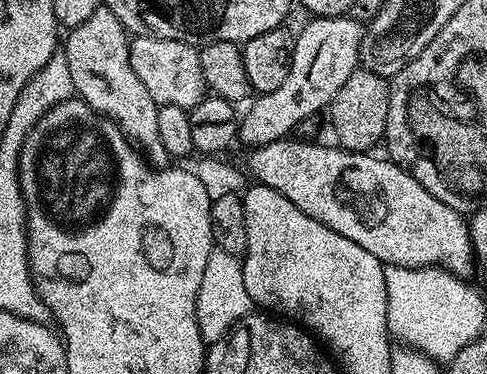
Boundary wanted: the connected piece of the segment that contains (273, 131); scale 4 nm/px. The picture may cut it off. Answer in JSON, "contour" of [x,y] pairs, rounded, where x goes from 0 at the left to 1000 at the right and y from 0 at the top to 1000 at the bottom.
{"contour":[[[639,45],[628,56],[637,59],[622,64],[620,83],[610,83],[600,171],[591,182],[591,203],[583,211],[583,225],[575,225],[567,246],[528,254],[503,286],[505,307],[501,302],[495,307],[487,377],[499,380],[505,396],[540,390],[602,361],[604,345],[626,316],[637,316],[659,294],[663,302],[690,257],[690,246],[698,246],[706,214],[715,214],[715,203],[723,203],[723,193],[737,184],[735,142],[747,70],[733,45]]]}

